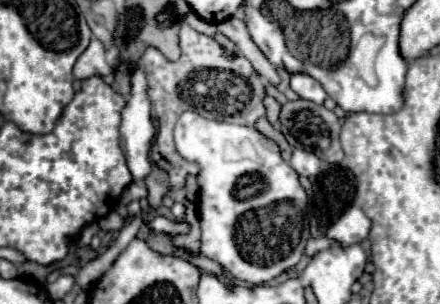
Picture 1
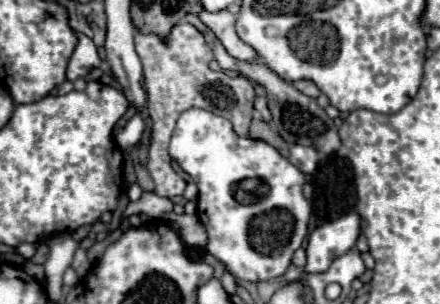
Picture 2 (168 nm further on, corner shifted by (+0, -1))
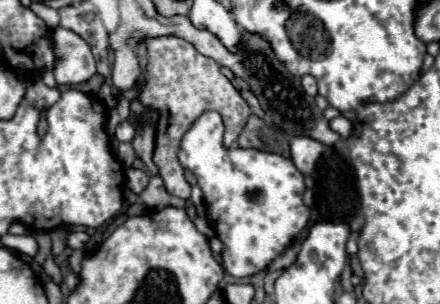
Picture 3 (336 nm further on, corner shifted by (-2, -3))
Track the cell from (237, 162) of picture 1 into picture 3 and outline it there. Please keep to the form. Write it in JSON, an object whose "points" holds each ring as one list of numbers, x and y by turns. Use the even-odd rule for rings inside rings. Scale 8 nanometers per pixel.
{"points":[[206,111,200,114,180,140,178,160,182,168,190,170,196,176,198,186,204,192,208,220,212,222,216,236,224,244,224,252,220,254,224,270,236,278,246,278,268,270,268,266,280,254,286,252,286,246,290,246,290,242,306,228,310,208,302,202,304,176,292,164,292,160,280,154,260,152,256,148,226,148,223,144,224,130,225,126,219,113]]}

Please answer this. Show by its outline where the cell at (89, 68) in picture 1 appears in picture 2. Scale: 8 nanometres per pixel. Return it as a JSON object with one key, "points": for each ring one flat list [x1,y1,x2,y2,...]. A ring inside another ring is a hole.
{"points":[[76,32,76,38,78,38,78,46,68,62,68,70,66,70,66,78,70,82,76,82,78,78,84,78,86,74,90,74,92,70,98,70,102,66,102,60,96,52,96,46,94,42,84,36,82,32]]}

